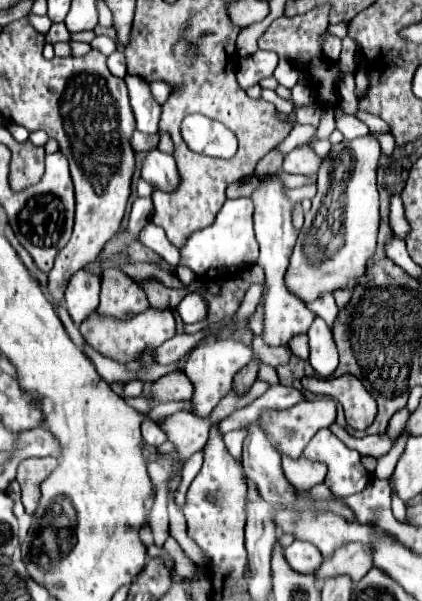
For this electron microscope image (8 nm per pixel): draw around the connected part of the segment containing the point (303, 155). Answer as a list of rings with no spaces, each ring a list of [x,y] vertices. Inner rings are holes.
[[[304,143],[300,149],[294,149],[286,155],[282,171],[292,175],[312,175],[318,171],[318,165],[320,165],[320,157],[314,155],[308,143]]]

